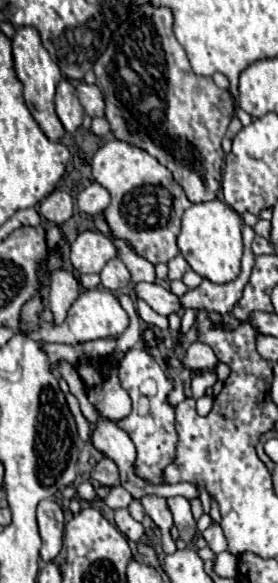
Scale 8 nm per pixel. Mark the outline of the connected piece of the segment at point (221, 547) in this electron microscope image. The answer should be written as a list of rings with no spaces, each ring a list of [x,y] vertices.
[[[212,523],[202,535],[204,535],[208,547],[210,547],[214,553],[222,553],[222,551],[226,551],[226,539],[224,539],[222,527],[220,527],[218,523]]]

